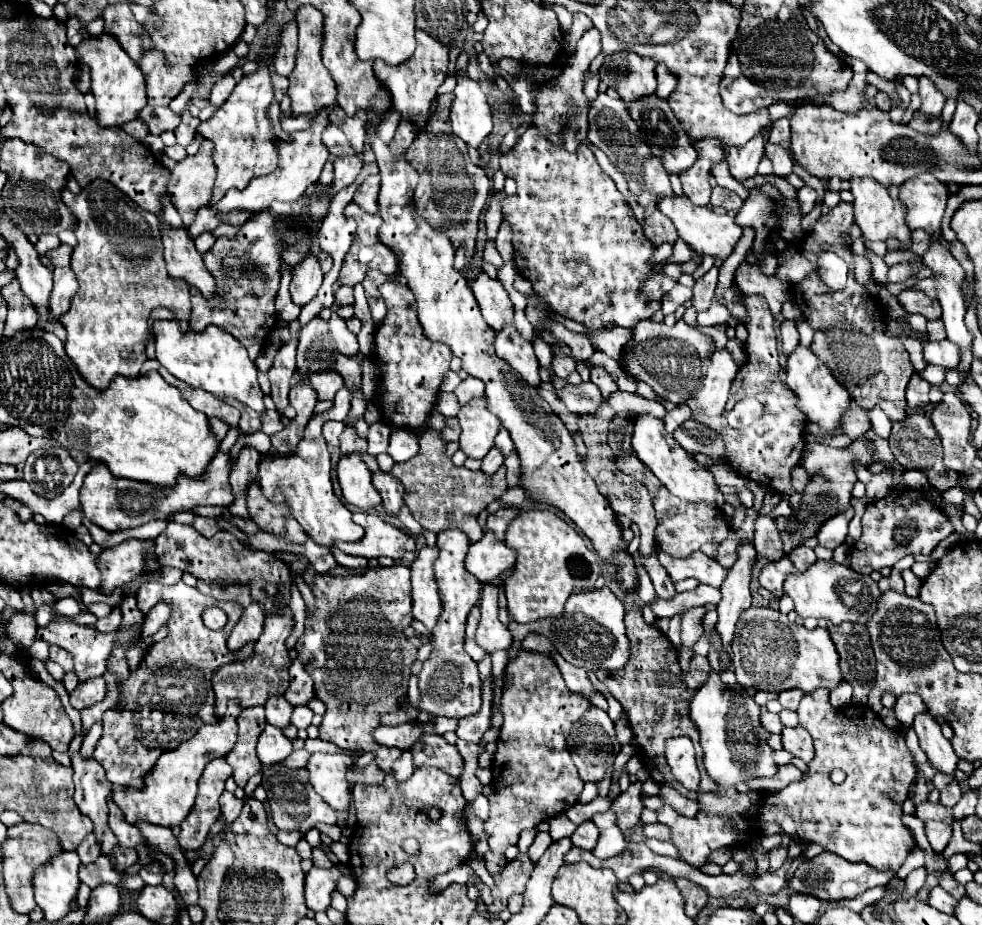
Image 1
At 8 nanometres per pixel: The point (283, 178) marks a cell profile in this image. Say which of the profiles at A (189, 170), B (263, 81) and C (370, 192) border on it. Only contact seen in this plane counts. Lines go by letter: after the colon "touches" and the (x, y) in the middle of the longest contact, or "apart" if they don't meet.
A: touches (197, 211)
B: touches (253, 177)
C: apart

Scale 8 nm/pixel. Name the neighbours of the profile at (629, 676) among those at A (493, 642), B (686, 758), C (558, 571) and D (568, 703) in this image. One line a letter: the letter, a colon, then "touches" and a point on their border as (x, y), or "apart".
A: apart
B: touches (668, 762)
C: apart
D: apart

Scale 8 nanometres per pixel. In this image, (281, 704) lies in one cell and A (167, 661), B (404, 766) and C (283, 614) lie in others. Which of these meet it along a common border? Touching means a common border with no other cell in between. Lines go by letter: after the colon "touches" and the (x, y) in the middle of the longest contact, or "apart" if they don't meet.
A: apart
B: apart
C: touches (272, 694)

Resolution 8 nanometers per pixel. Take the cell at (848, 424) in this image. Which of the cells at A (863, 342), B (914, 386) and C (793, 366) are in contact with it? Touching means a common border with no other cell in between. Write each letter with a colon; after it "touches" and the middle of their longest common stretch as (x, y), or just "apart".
A: touches (860, 404)
B: apart
C: touches (842, 412)

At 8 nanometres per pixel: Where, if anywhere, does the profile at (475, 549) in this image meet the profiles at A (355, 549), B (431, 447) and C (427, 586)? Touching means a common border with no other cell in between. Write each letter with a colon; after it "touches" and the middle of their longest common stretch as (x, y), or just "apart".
A: apart
B: touches (479, 539)
C: apart

